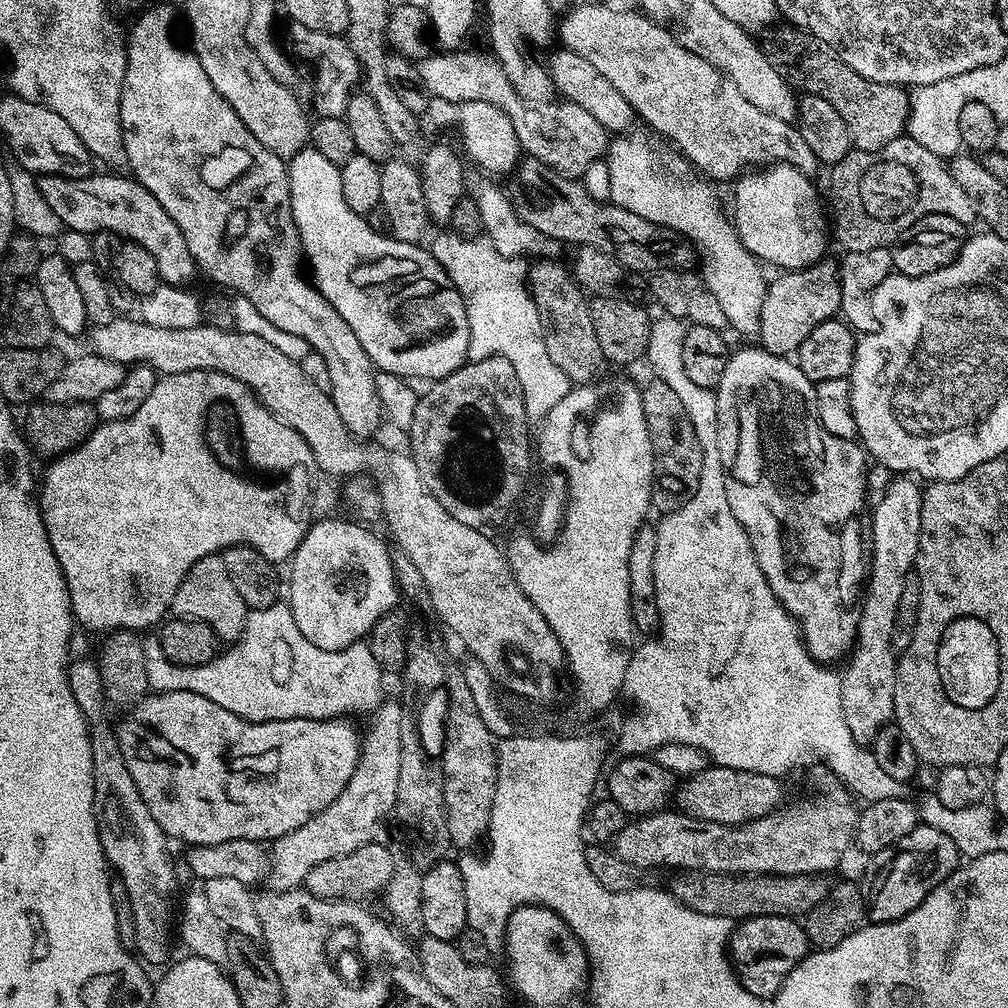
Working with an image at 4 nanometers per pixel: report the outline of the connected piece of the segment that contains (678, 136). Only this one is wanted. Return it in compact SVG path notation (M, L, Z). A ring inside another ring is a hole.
M580 4L568 8L566 12L559 17L558 30L560 26L560 41L563 47L569 48L574 54L578 54L581 58L586 58L586 62L591 62L598 71L600 71L606 79L614 86L614 90L618 90L618 94L622 94L622 98L626 98L626 102L632 104L633 113L637 117L640 116L653 128L656 132L661 132L666 139L672 144L677 144L681 148L683 155L690 161L693 169L697 173L703 174L709 181L716 180L735 181L745 170L751 169L753 166L767 166L777 164L789 164L796 167L800 172L807 174L814 173L818 168L816 156L810 150L810 146L806 146L806 142L802 142L802 134L796 128L795 123L787 124L782 122L782 118L774 118L774 114L766 114L766 110L758 110L758 106L750 106L750 101L743 96L742 90L738 90L738 86L734 86L734 82L725 72L719 72L714 66L710 66L710 62L706 62L702 58L698 58L698 54L690 54L690 50L686 50L686 46L682 46L676 40L676 37L668 31L662 24L657 24L655 20L644 15L639 10L633 12L619 12L616 8L611 8L608 4Z

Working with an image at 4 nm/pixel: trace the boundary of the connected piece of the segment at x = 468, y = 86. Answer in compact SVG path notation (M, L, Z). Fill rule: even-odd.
M465 50L437 51L429 54L416 64L420 75L419 83L429 97L450 101L481 100L493 103L509 116L517 134L521 149L531 159L541 160L546 166L558 170L563 176L583 177L583 172L603 157L608 151L610 133L600 125L598 118L586 114L582 106L559 102L548 112L548 120L543 120L535 107L516 92L506 78L503 68L494 55L484 52L464 52Z

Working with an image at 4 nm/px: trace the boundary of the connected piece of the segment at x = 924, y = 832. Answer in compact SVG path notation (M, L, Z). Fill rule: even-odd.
M921 823L914 830L910 830L910 834L906 834L897 842L894 851L887 848L875 853L871 860L872 873L869 874L868 881L863 881L862 887L864 901L868 903L868 920L878 924L885 924L910 914L922 903L926 894L930 894L930 890L934 890L934 886L938 886L958 867L958 853L954 842L946 834L942 834L942 830L934 830L926 823Z

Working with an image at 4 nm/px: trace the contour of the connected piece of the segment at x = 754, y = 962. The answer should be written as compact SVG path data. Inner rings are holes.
M751 916L733 927L728 951L740 985L750 990L750 994L768 1002L780 991L790 970L794 970L794 966L798 966L798 962L808 955L810 945L799 919L790 916Z

